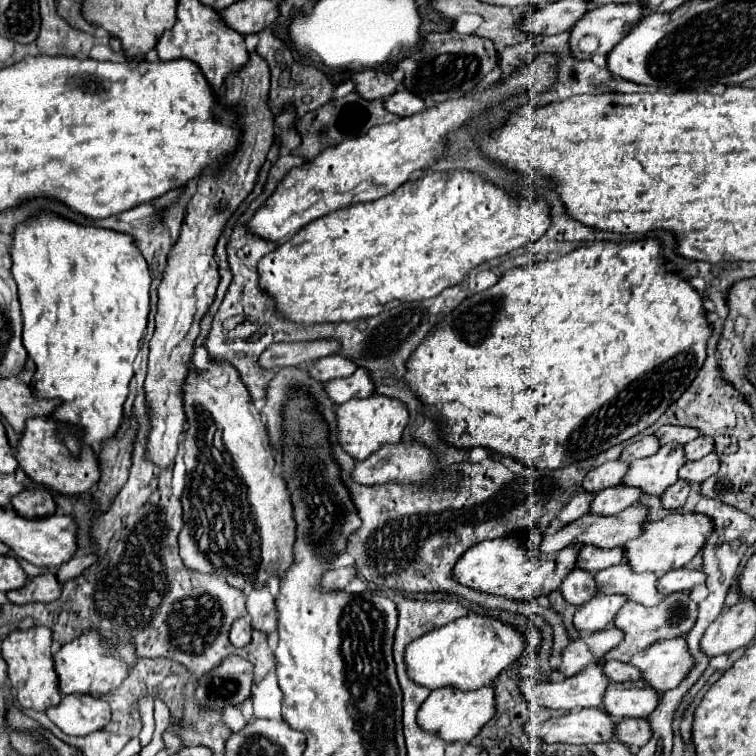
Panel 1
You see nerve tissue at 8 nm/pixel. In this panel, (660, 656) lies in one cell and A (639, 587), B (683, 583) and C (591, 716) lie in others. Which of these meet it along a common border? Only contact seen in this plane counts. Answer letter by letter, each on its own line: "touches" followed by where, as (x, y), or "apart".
A: apart
B: apart
C: apart

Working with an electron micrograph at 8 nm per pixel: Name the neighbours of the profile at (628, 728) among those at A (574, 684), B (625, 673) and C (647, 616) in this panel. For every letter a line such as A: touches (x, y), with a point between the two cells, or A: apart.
A: apart
B: apart
C: apart

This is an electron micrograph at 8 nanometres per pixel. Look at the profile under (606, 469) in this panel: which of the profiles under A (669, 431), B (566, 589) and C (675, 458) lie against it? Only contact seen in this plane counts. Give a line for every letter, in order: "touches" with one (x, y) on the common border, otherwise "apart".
A: apart
B: apart
C: touches (625, 472)

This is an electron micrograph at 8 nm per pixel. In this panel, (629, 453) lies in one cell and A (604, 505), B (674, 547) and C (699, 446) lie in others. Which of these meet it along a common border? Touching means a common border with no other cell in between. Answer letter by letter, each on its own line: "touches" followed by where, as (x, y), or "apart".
A: apart
B: apart
C: apart

